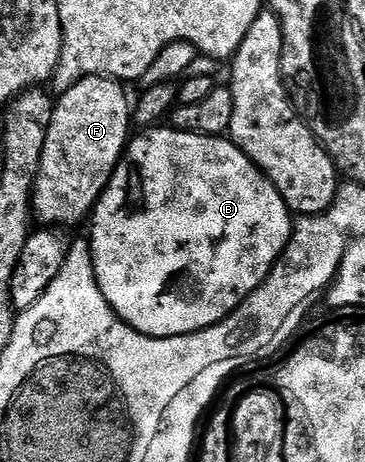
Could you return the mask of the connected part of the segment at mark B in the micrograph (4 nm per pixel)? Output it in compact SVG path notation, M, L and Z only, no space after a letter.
M162 128L143 129L138 132L142 134L135 133L129 139L122 159L119 160L118 167L114 169L114 175L106 185L106 191L98 199L98 204L94 208L92 221L89 223L91 226L88 241L98 287L114 313L136 332L146 334L150 338L171 338L195 334L197 330L203 330L224 321L268 277L272 267L278 263L278 257L284 252L286 241L290 238L292 218L278 189L229 137L193 134L173 128L158 129Z

